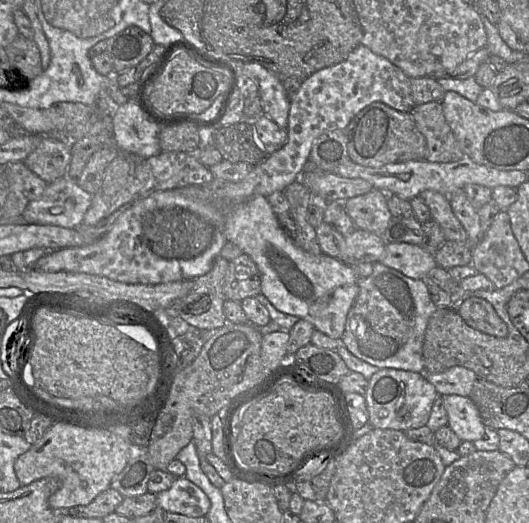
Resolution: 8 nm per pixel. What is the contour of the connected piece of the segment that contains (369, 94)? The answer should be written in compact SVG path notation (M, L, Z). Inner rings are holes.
M360 44L342 62L318 70L302 81L297 94L290 101L286 143L277 151L268 153L261 163L252 165L253 170L245 179L239 182L213 179L208 184L188 185L152 193L123 212L110 231L95 242L81 247L47 251L31 268L53 273L86 273L117 282L145 285L189 280L202 276L211 269L214 260L220 256L220 251L227 242L224 235L224 222L228 212L255 195L267 197L275 191L284 191L308 168L313 142L325 132L343 131L353 117L368 105L381 102L395 110L410 112L415 107L410 80L410 77L388 59Z

